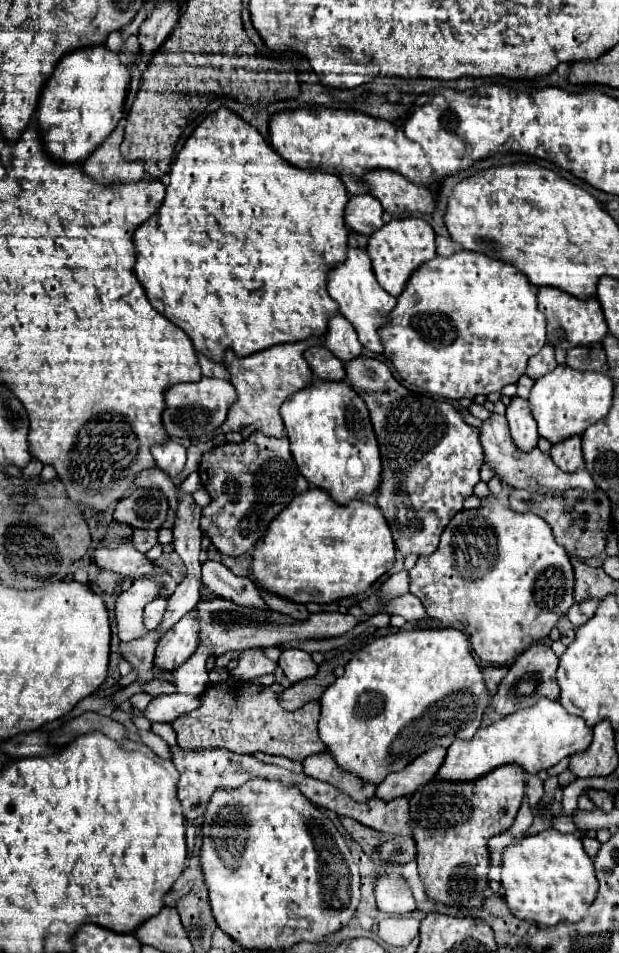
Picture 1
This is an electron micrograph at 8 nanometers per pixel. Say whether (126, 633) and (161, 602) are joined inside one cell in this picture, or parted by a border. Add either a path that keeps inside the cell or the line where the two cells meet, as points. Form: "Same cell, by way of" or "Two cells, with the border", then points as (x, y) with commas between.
Two cells, with the border (149, 631), (145, 627), (144, 610), (147, 603), (150, 603), (159, 595)

